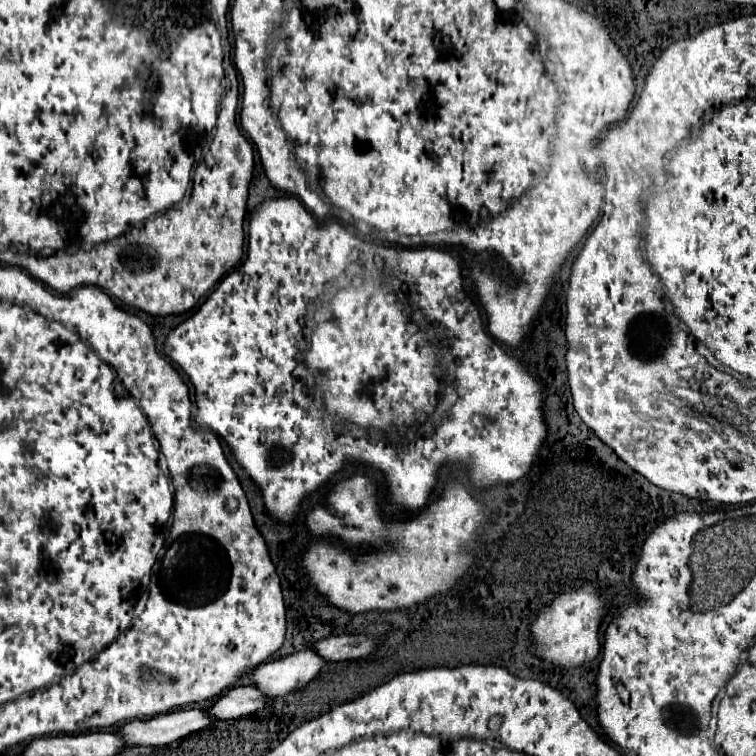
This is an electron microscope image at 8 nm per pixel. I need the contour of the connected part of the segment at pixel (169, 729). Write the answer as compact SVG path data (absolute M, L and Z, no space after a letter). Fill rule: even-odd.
M180 710L160 714L150 720L132 720L118 732L130 746L158 746L170 744L178 738L186 738L192 732L204 730L214 724L216 718L206 710Z

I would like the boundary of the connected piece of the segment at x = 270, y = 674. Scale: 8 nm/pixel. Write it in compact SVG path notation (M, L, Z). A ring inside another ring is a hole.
M300 650L286 658L266 662L258 666L250 678L256 688L260 688L266 696L284 696L294 690L302 690L308 686L330 662L318 656L314 650Z

